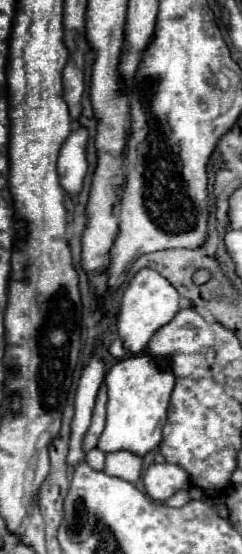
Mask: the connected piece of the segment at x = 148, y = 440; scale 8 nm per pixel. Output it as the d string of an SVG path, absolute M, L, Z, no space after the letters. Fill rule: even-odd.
M143 352L119 360L109 368L105 376L107 386L107 424L99 438L97 448L103 452L131 450L145 456L149 450L161 444L161 430L167 420L169 396L175 386L175 376L169 366L169 358L157 360L153 354Z

